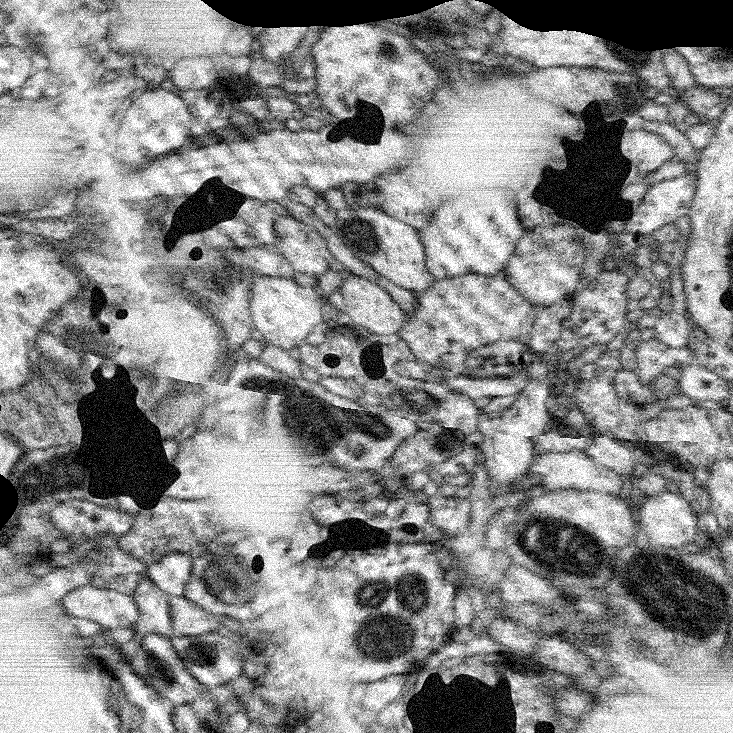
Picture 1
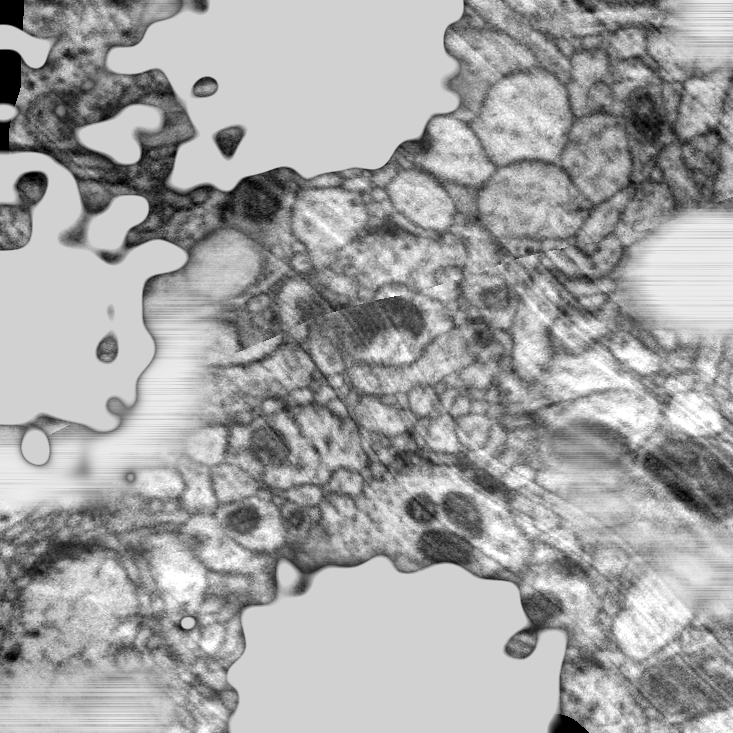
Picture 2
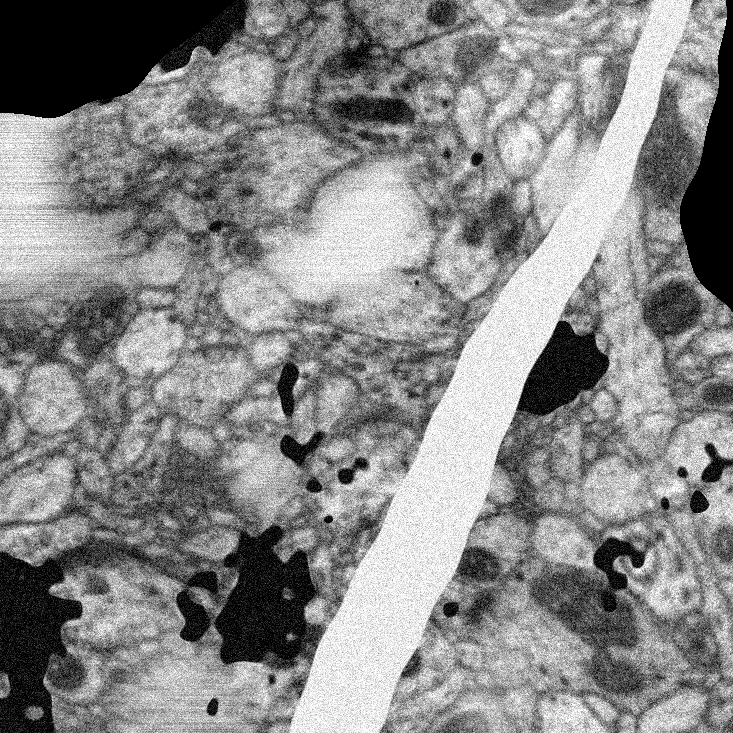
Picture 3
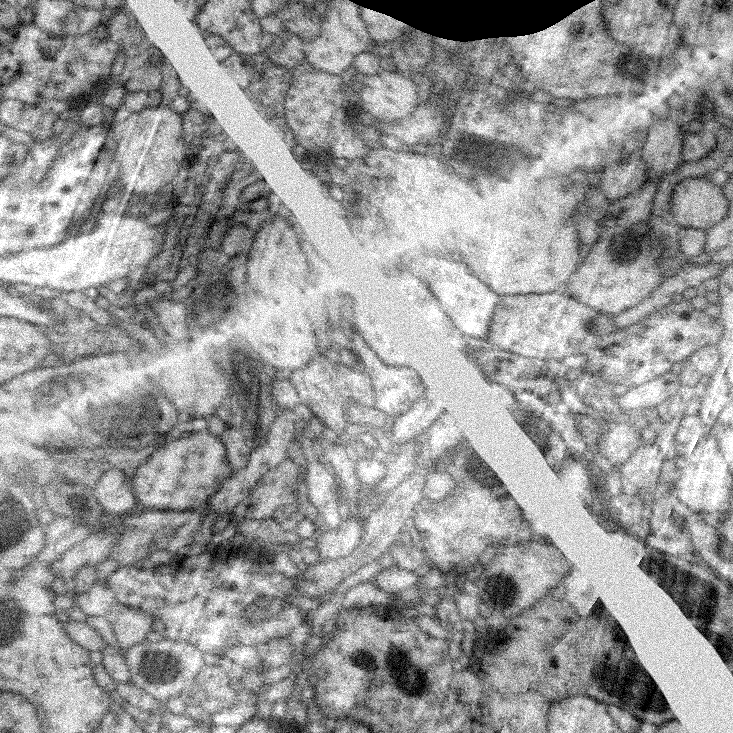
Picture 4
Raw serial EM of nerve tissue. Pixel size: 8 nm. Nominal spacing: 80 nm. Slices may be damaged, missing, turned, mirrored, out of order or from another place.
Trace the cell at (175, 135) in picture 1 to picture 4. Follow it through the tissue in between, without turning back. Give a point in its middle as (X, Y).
(150, 151)

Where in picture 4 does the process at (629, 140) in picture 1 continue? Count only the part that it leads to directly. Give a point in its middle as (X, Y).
(697, 205)

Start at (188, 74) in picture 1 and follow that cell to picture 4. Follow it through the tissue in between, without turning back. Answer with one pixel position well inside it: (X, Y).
(235, 73)

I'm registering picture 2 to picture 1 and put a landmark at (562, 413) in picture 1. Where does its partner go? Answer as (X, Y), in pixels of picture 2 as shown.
(640, 320)

